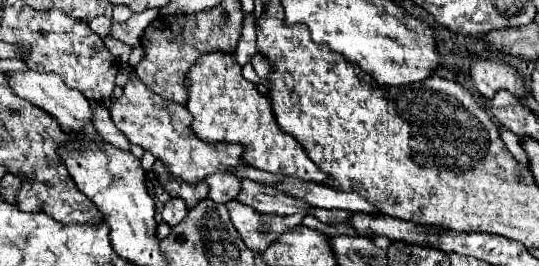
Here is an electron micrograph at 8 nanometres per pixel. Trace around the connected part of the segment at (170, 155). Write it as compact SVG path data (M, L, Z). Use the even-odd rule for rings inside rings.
M138 78L124 88L124 94L110 106L110 116L116 128L128 138L130 144L138 144L148 150L156 160L160 160L168 172L184 182L200 182L208 174L226 172L232 166L242 164L240 144L206 144L190 132L190 112L172 100L166 100L150 88L146 88Z

